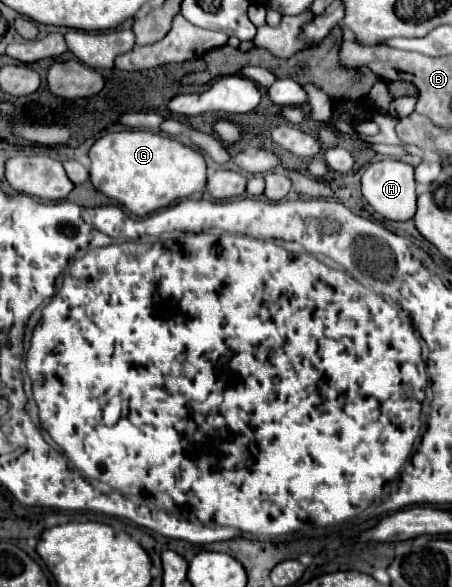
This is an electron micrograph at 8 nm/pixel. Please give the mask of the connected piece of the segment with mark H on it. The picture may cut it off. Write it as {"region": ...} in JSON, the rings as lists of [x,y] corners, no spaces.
{"region":[[[384,158],[372,162],[366,172],[362,174],[362,194],[368,204],[386,220],[404,222],[414,216],[416,210],[416,182],[414,182],[414,168],[402,160]]]}

